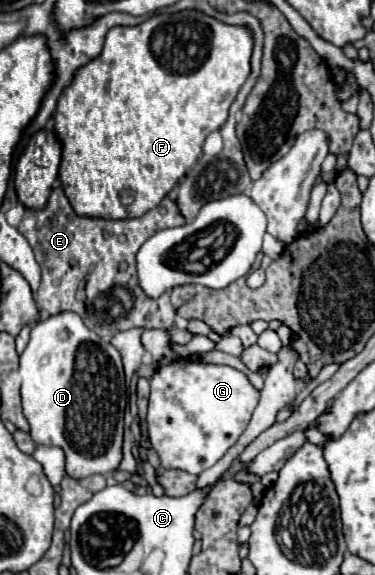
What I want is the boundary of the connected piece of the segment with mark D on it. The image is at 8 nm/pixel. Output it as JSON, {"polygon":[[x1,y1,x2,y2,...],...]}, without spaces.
{"polygon":[[59,312,55,316,41,318,31,328,31,340,21,354,19,376,23,414,29,420,31,438,35,444,63,448,67,458,65,468,73,478,87,478,117,470,121,462,123,410,127,404,127,392,121,356,113,344,105,342,97,332,87,328,81,316,75,312]]}

